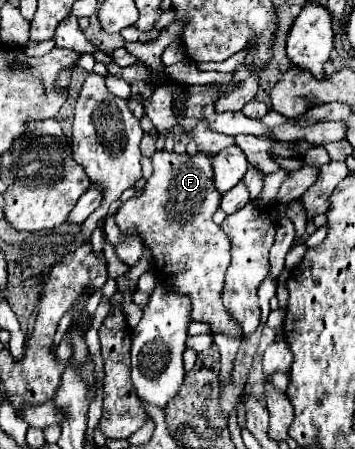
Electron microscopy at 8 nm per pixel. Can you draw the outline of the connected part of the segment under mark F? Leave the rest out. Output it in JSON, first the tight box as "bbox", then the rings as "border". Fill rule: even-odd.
{"bbox":[116,152,242,336],"border":[[[156,152],[152,156],[154,172],[140,196],[120,206],[116,224],[120,230],[138,228],[146,246],[156,260],[156,272],[172,290],[190,296],[192,318],[212,324],[212,332],[242,336],[240,326],[226,314],[220,294],[224,272],[230,264],[230,238],[212,222],[220,206],[220,194],[214,190],[210,156],[196,154],[194,158],[174,152]]]}

